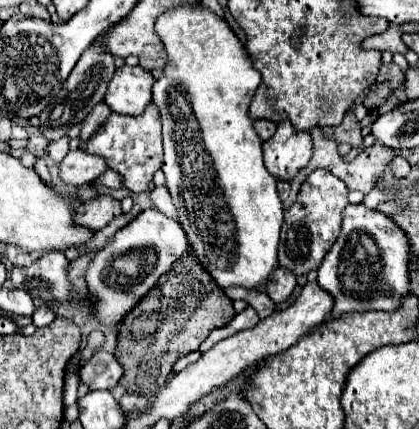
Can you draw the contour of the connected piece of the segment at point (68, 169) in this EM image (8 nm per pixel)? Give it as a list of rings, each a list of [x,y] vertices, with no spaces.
[[[83,149],[69,151],[59,165],[59,175],[65,185],[85,185],[97,179],[105,171],[105,161],[99,155],[89,155]]]

